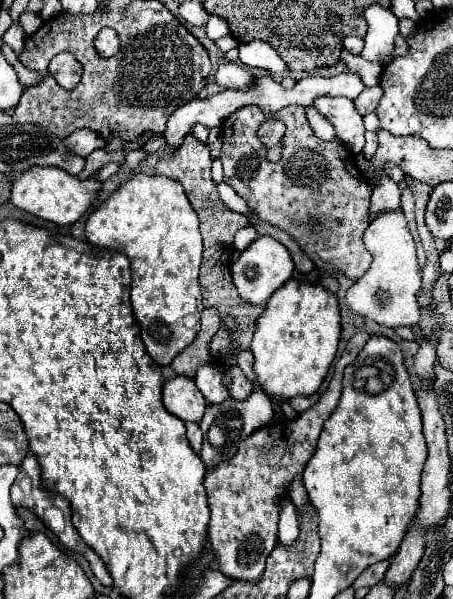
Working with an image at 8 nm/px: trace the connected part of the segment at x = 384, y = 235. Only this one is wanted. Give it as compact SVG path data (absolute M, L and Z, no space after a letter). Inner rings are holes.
M386 211L382 215L376 215L370 221L370 225L366 227L362 241L372 255L372 265L370 265L370 271L348 289L348 293L346 293L348 309L358 317L376 321L376 323L380 323L384 327L392 327L392 329L416 325L420 321L418 291L422 285L422 269L418 267L416 245L406 227L404 215L400 211L396 211L396 213ZM378 291L388 293L386 303L382 303L378 299Z

